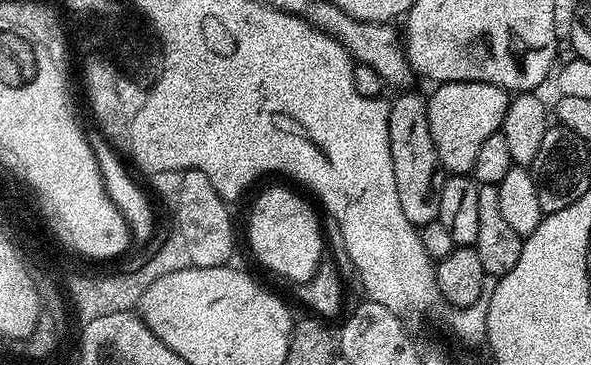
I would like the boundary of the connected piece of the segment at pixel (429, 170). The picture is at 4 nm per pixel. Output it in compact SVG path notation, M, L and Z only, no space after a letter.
M413 89L406 90L389 104L389 148L391 149L391 169L395 169L395 190L399 193L399 206L403 208L403 217L420 229L428 223L437 222L439 213L439 197L441 187L447 175L439 161L439 153L435 149L435 141L431 141L431 125L427 121L427 99L423 94L416 95Z

